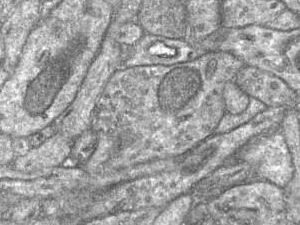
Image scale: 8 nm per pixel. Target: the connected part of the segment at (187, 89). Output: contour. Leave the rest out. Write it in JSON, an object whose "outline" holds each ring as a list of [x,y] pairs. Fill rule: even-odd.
{"outline":[[[214,51],[205,52],[197,59],[188,62],[177,63],[173,65],[147,65],[120,68],[115,71],[106,83],[102,93],[96,101],[96,105],[91,114],[91,129],[97,137],[97,144],[94,152],[89,159],[82,164],[82,167],[89,174],[90,178],[102,177],[103,174],[129,167],[138,163],[168,157],[181,157],[197,144],[211,136],[219,121],[225,114],[225,105],[223,100],[223,89],[227,82],[235,79],[238,71],[245,66],[244,62],[229,52]]]}

